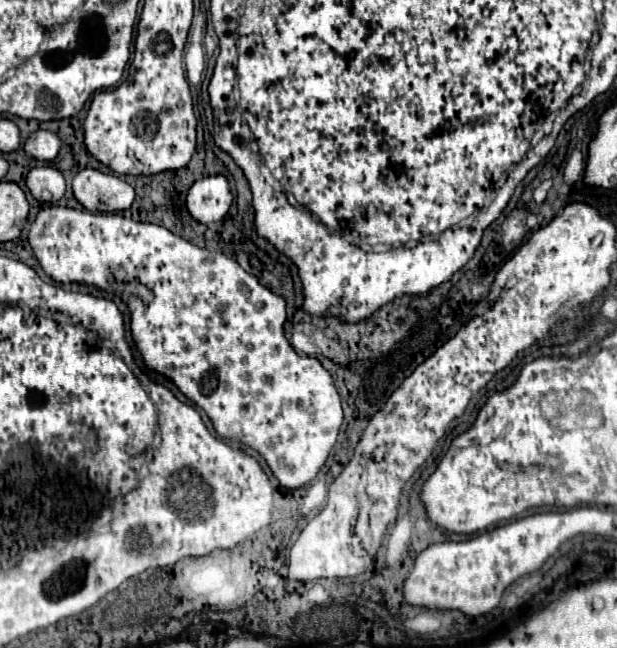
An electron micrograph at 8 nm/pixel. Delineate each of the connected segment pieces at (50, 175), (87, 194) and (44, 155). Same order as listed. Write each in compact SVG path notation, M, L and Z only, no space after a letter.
M53 166L33 168L27 174L27 188L39 202L57 202L65 194L65 178Z
M85 168L73 178L73 194L93 212L121 212L135 200L135 190L125 180L95 168Z
M49 130L33 132L25 142L25 152L31 154L33 158L45 160L45 162L55 160L59 150L61 150L61 140L55 132L49 132Z

